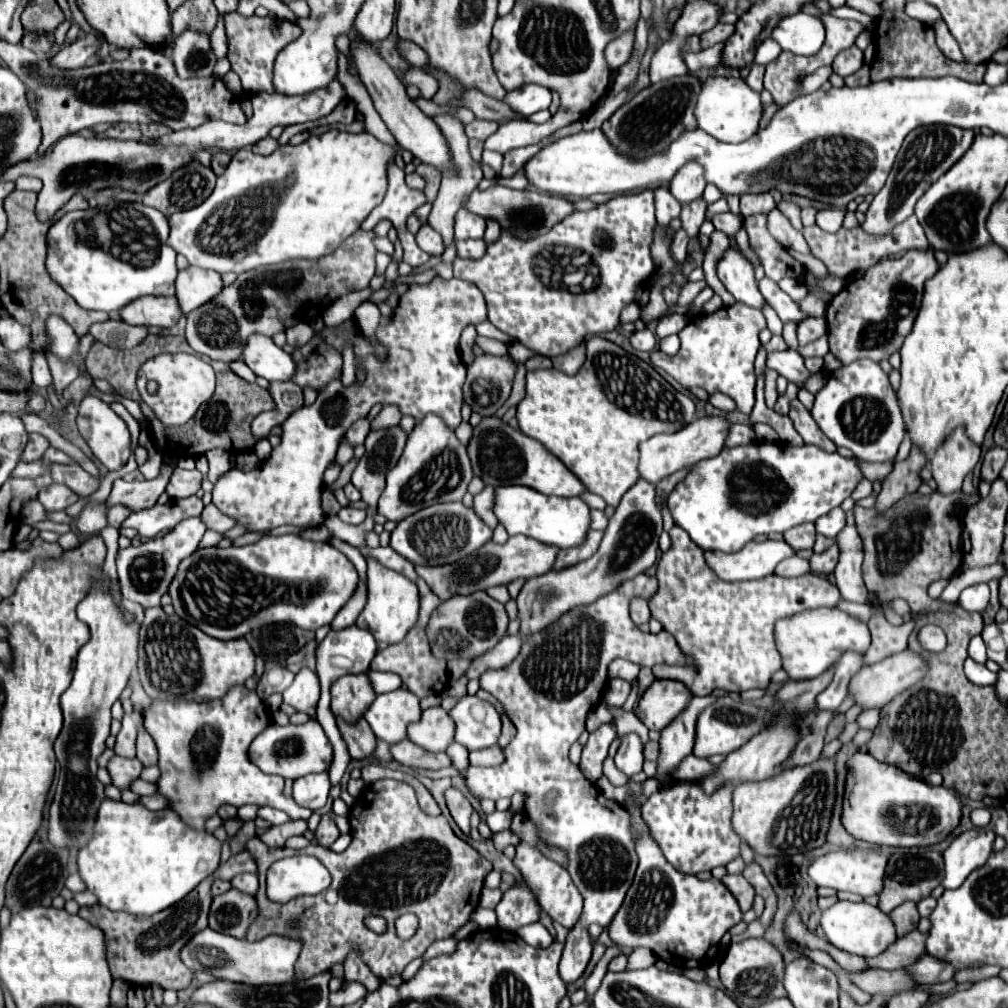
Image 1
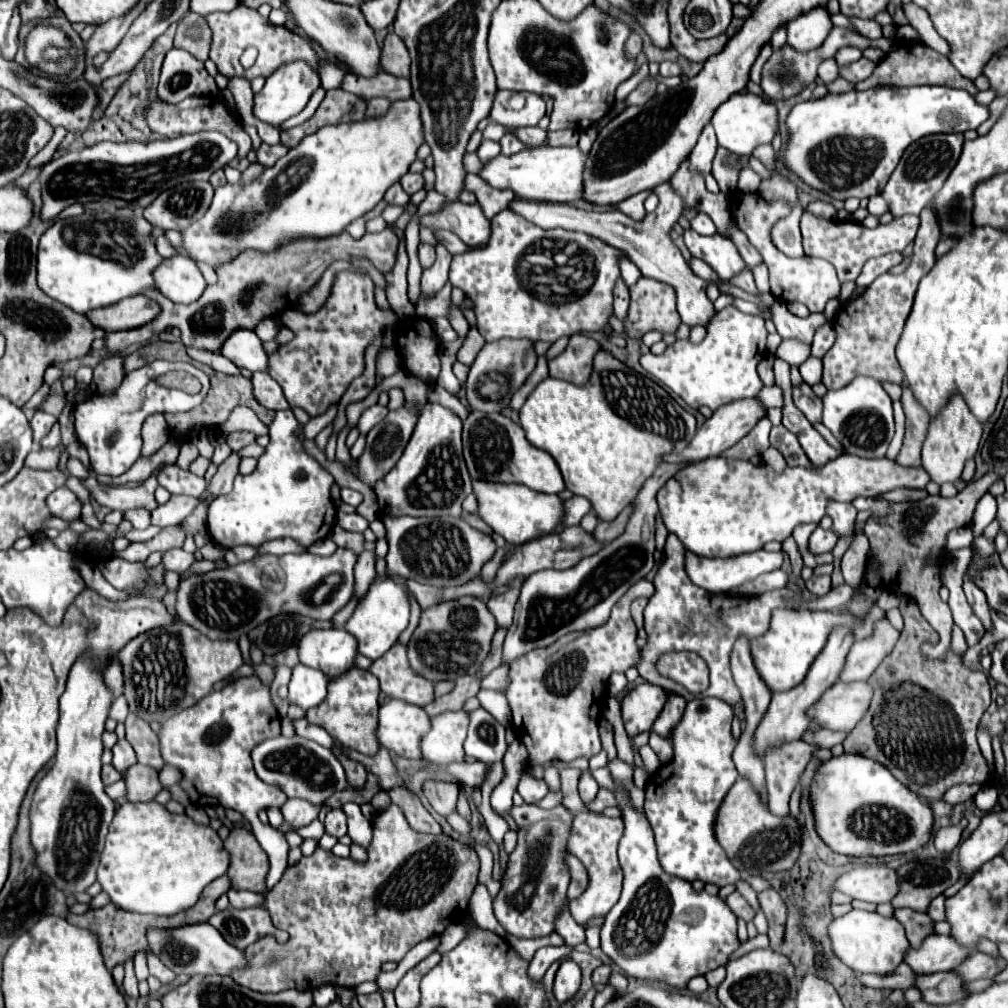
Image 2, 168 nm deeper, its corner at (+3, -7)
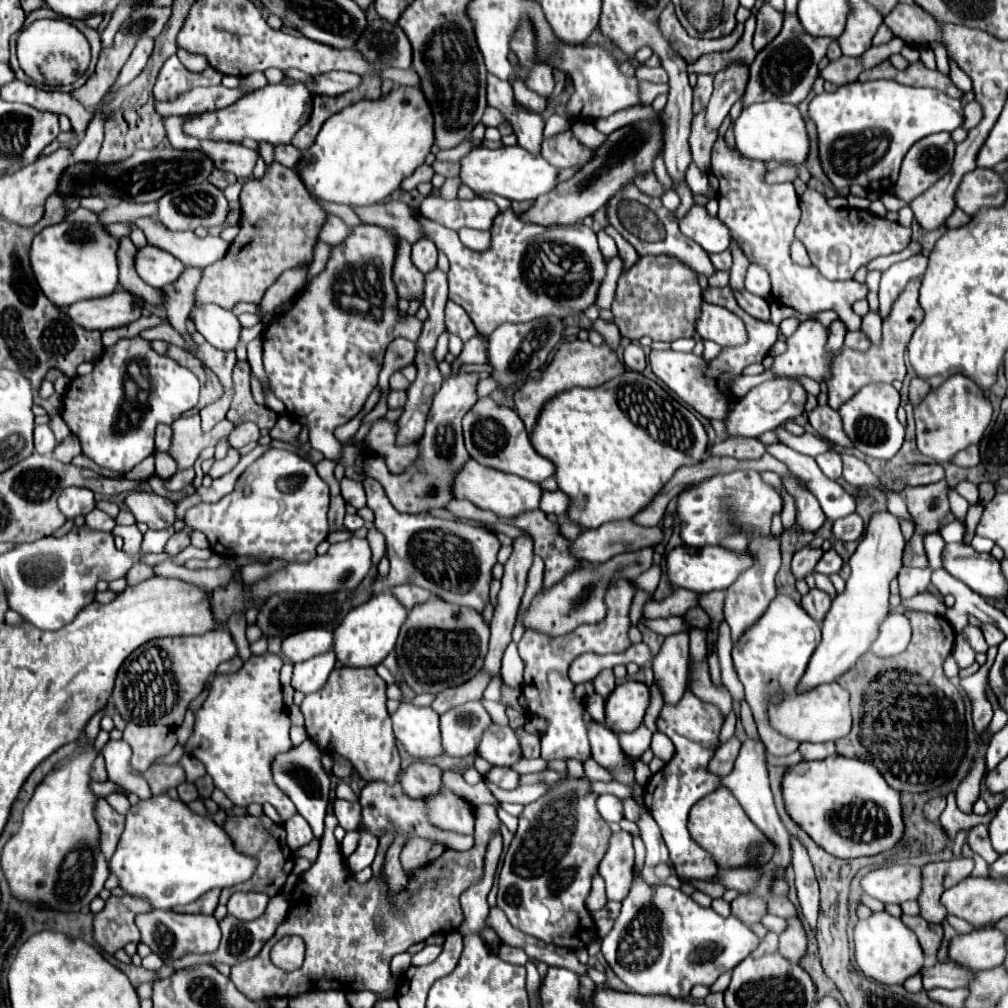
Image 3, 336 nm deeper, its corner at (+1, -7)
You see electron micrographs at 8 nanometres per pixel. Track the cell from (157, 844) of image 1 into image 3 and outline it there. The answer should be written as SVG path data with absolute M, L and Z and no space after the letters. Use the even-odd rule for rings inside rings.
M167 794L151 796L131 806L127 812L125 832L119 840L119 848L109 862L109 870L121 880L121 888L131 896L147 896L151 906L157 908L175 908L189 902L195 902L201 894L213 888L229 888L241 882L247 882L257 868L257 860L239 852L233 846L229 834L217 826L211 818L199 816L189 810L189 806L181 800L173 800Z

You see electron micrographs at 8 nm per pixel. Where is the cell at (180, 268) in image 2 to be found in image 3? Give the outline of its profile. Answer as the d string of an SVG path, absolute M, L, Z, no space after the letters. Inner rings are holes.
M149 242L143 248L137 248L137 252L135 252L137 274L141 276L141 280L145 280L147 284L151 284L155 288L163 288L165 284L175 282L175 278L179 278L183 268L185 266L179 258L175 258L173 254L161 250Z

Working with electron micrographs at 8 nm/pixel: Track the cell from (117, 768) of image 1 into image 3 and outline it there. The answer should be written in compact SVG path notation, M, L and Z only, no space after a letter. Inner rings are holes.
M157 764L145 772L145 778L147 778L153 794L163 794L163 792L167 792L167 788L175 788L181 782L185 782L185 772L179 764L173 764L173 766Z

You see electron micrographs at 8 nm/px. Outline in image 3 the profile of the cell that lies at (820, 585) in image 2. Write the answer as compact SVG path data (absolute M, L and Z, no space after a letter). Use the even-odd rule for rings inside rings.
M817 588L809 590L809 594L803 596L803 600L801 600L801 608L819 624L823 622L825 614L829 612L829 606L831 606L831 598Z

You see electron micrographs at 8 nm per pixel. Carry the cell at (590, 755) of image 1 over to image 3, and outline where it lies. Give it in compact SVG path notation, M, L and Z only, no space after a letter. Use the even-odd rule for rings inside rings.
M603 794L597 800L597 808L607 822L621 822L623 820L623 800L611 794Z

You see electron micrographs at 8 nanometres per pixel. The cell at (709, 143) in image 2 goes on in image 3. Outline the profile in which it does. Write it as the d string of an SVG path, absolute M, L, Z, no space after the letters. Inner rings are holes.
M733 62L715 74L715 90L707 104L707 124L719 128L727 118L731 106L741 100L749 80L749 66L743 62Z

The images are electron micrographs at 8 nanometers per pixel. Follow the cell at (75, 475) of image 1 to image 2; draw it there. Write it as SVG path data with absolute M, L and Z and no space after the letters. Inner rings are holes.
M161 464L157 470L153 470L153 474L139 486L105 486L105 484L99 484L95 476L89 476L85 480L81 480L81 484L91 492L91 496L105 508L109 510L129 510L129 508L147 508L147 510L155 510L157 508L157 502L153 498L153 492L155 488L159 486L157 482L157 474L161 472L165 464Z

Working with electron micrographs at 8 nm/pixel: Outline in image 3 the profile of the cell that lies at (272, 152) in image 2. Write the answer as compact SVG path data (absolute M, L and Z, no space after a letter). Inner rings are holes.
M281 146L281 148L275 148L275 160L281 162L283 166L287 168L295 168L297 162L301 158L301 150L295 148L295 146Z

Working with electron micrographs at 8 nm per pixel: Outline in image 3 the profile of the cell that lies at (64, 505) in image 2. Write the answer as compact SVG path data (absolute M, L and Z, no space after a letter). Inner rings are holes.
M65 488L59 496L59 510L65 514L65 518L75 516L87 516L95 508L95 496L89 488Z

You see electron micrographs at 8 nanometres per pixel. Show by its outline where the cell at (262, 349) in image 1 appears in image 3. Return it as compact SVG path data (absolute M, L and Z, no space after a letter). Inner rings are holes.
M201 304L193 306L189 318L209 344L219 350L235 350L241 324L231 310L219 308L217 304Z

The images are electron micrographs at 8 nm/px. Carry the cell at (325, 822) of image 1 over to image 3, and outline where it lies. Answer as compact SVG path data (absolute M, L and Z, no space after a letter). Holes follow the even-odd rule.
M335 800L333 802L335 816L339 820L339 826L345 830L357 830L361 824L361 804L359 802L349 802L349 800Z

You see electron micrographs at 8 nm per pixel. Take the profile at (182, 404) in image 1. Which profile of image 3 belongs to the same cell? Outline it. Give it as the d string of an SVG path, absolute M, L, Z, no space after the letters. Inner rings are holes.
M133 336L121 338L113 346L107 346L101 358L95 360L95 368L91 374L75 376L71 380L71 386L63 396L61 418L65 420L69 430L81 440L85 456L95 460L103 468L129 472L135 464L139 464L141 460L155 452L155 428L159 424L171 426L185 410L195 408L197 400L199 400L197 376L191 370L179 366L167 354L157 354L151 348L149 340Z

